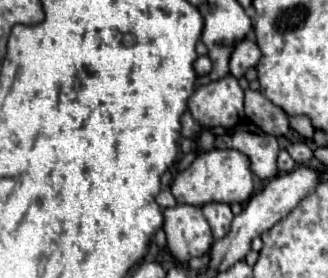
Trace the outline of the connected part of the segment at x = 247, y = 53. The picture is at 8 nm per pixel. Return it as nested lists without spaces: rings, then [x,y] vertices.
[[[252,40],[238,42],[234,46],[234,50],[232,50],[232,56],[230,56],[230,72],[232,72],[232,76],[236,76],[236,78],[244,76],[244,72],[248,68],[258,64],[260,56],[262,54],[260,54],[260,48],[256,46],[256,42],[252,42]]]

